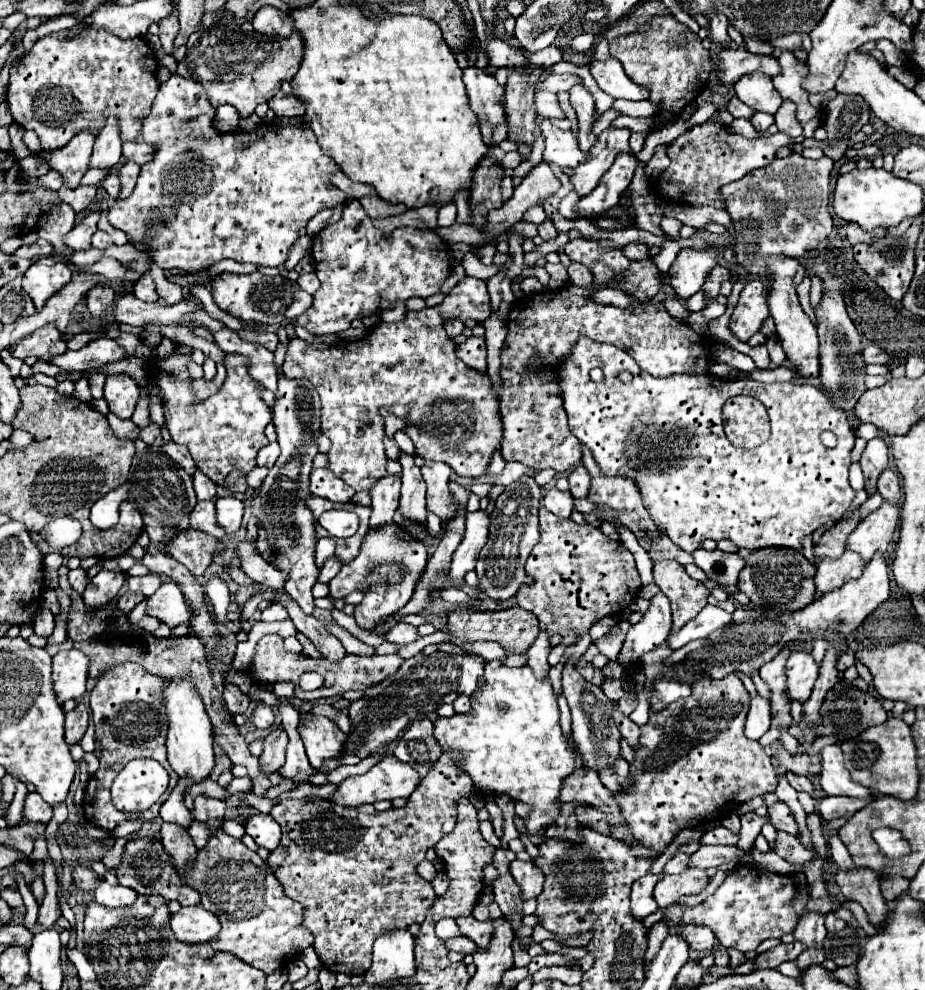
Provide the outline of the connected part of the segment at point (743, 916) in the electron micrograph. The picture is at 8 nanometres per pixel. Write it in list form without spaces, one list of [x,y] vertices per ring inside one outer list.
[[[736,866],[726,872],[718,890],[708,896],[700,906],[684,910],[682,922],[708,926],[718,942],[726,948],[738,948],[740,952],[756,950],[766,938],[782,938],[796,928],[796,912],[792,908],[796,900],[796,882],[792,876],[768,872],[754,866]]]

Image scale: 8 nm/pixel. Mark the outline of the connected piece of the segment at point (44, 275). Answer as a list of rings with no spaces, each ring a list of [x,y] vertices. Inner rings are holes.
[[[56,256],[38,258],[32,262],[32,266],[24,272],[24,290],[32,298],[34,306],[40,310],[46,300],[56,294],[66,282],[72,278],[72,272],[68,264]]]

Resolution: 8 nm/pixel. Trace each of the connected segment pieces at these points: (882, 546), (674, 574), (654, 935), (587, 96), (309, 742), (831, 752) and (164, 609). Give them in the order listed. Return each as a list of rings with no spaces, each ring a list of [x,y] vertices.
[[[884,502],[848,536],[846,550],[858,552],[864,562],[870,562],[876,552],[886,554],[888,544],[898,526],[898,516],[900,516],[900,506]]]
[[[662,560],[654,564],[654,582],[662,590],[664,596],[668,596],[674,616],[674,630],[680,630],[688,620],[692,620],[708,602],[710,590],[702,584],[692,580],[684,566],[676,560]]]
[[[656,922],[650,930],[650,934],[648,934],[648,950],[646,950],[646,956],[644,956],[646,970],[650,970],[650,964],[656,958],[656,952],[660,948],[660,944],[666,940],[666,936],[668,936],[668,930],[666,930],[664,922]]]
[[[584,84],[574,86],[570,90],[570,102],[572,102],[572,108],[578,114],[578,140],[580,140],[580,148],[586,152],[596,142],[596,136],[592,134],[592,124],[594,124],[594,118],[596,118],[598,110],[596,110],[592,94],[584,88]]]
[[[316,716],[298,730],[314,770],[320,770],[326,760],[336,760],[342,756],[346,734],[340,732],[340,728],[326,716]]]
[[[824,746],[820,750],[820,764],[822,764],[822,772],[820,772],[820,784],[822,790],[828,796],[850,796],[850,798],[868,798],[870,790],[852,782],[852,778],[848,778],[848,770],[844,770],[844,756],[840,754],[840,746]]]
[[[164,582],[146,600],[146,612],[148,616],[160,620],[170,628],[192,620],[192,610],[188,608],[188,602],[184,600],[180,588],[174,582]]]

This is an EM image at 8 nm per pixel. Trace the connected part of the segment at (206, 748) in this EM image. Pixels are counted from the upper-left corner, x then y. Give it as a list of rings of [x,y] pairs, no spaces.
[[[170,680],[164,690],[166,696],[166,714],[170,720],[168,728],[168,762],[178,778],[192,778],[194,782],[206,780],[214,770],[214,750],[212,750],[212,724],[204,710],[202,700],[198,698],[194,686],[188,680]]]

